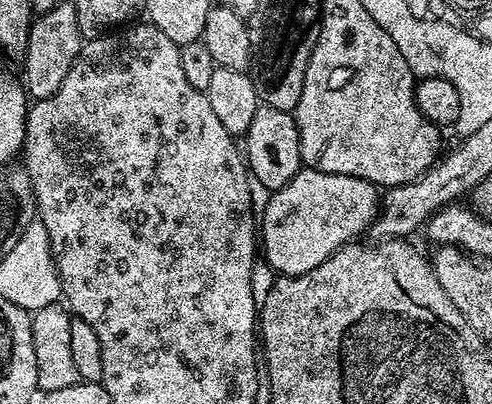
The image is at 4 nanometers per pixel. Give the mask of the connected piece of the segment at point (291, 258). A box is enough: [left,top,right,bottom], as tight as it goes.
[261,168,381,277]

